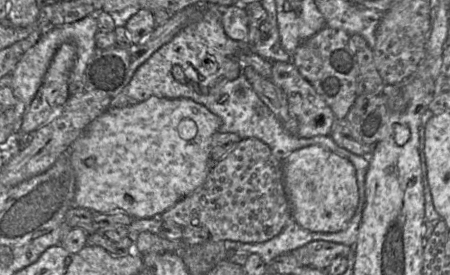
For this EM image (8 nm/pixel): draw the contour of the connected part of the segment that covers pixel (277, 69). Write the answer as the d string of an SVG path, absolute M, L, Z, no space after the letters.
M291 61L272 62L271 65L271 81L285 93L288 102L288 119L281 122L285 131L298 138L330 135L336 117L314 87L299 73Z

